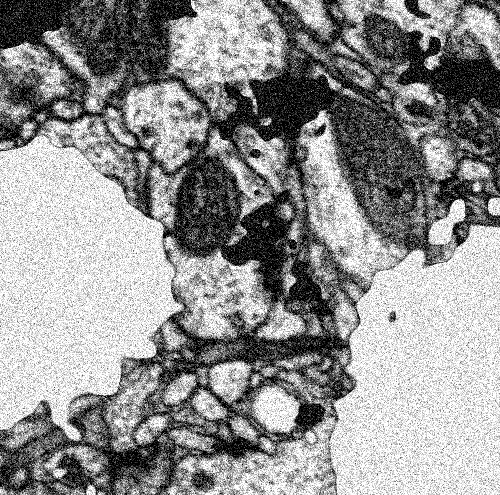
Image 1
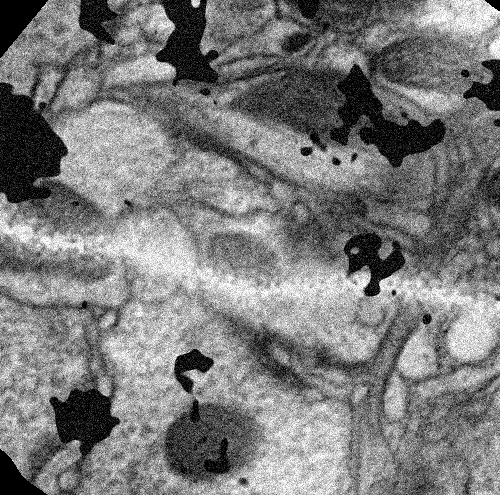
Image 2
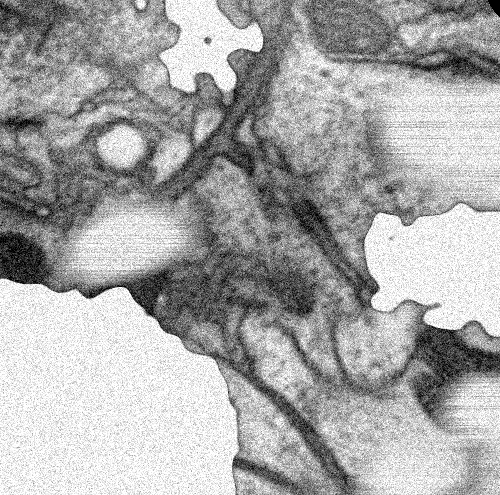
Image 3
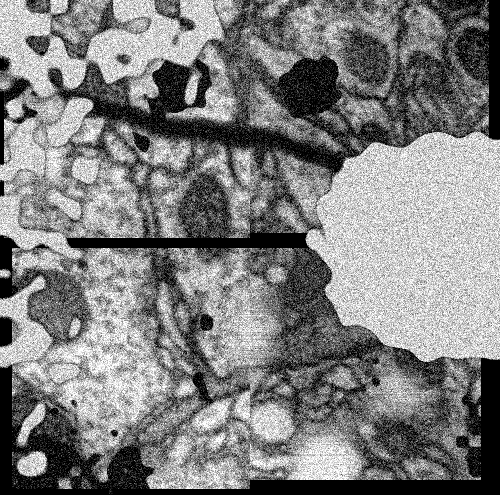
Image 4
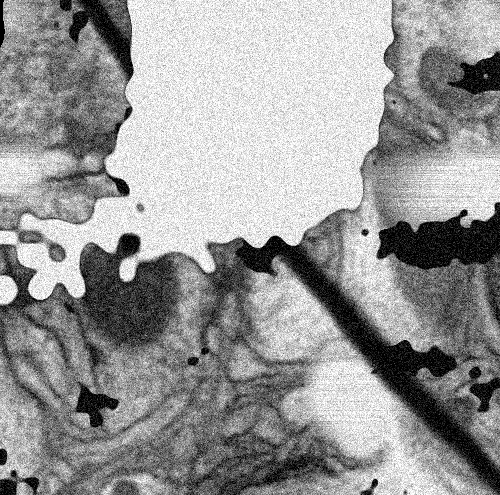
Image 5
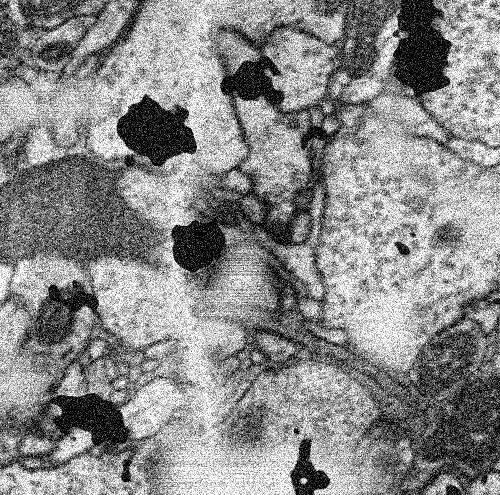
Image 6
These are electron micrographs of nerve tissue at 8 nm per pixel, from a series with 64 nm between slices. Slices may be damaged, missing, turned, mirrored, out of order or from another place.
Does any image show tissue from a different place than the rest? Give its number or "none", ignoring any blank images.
none

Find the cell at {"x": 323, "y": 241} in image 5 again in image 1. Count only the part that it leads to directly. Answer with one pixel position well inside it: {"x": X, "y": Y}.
{"x": 287, "y": 211}

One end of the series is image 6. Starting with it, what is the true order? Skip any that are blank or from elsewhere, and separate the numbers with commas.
6, 3, 4, 2, 1, 5

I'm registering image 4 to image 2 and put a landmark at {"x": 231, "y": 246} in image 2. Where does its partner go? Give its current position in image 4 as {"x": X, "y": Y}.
{"x": 213, "y": 192}

